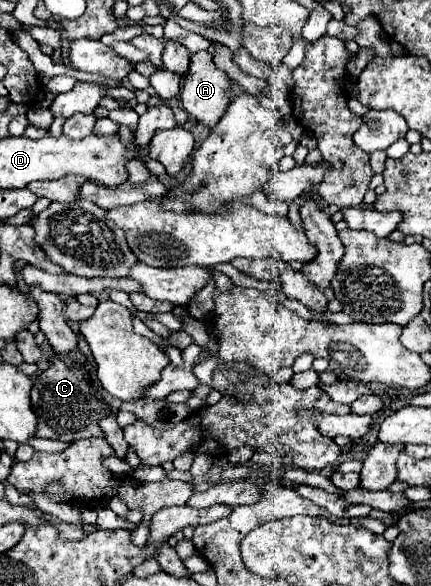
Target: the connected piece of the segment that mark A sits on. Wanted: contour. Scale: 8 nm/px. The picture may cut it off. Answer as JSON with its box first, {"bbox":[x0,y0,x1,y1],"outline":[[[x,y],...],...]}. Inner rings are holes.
{"bbox":[181,51,231,129],"outline":[[[197,51],[191,55],[191,67],[189,67],[189,73],[183,81],[183,89],[181,89],[181,103],[183,103],[183,109],[193,117],[197,119],[199,123],[207,125],[209,129],[213,129],[213,125],[221,119],[221,115],[225,113],[225,107],[227,103],[231,101],[231,77],[217,69],[217,65],[213,63],[213,57],[209,51]]]}

